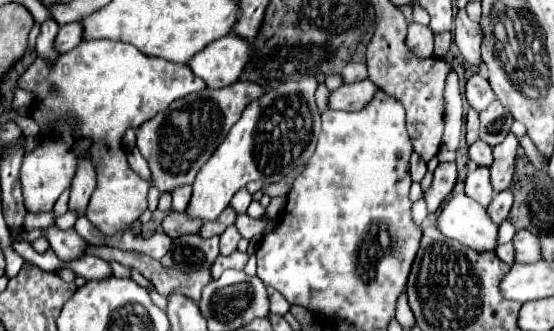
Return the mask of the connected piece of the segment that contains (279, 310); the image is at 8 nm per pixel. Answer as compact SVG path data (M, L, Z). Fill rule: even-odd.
M268 288L268 296L270 296L270 312L274 312L274 314L286 314L290 310L290 302L280 292Z

